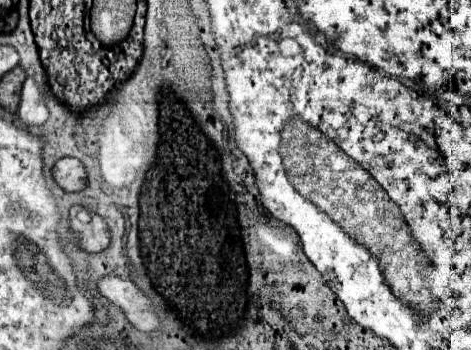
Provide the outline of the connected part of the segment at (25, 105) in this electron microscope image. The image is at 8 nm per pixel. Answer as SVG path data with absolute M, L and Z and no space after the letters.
M26 77L26 81L24 81L18 117L24 125L42 125L48 119L48 109L44 105L44 97L32 77Z

